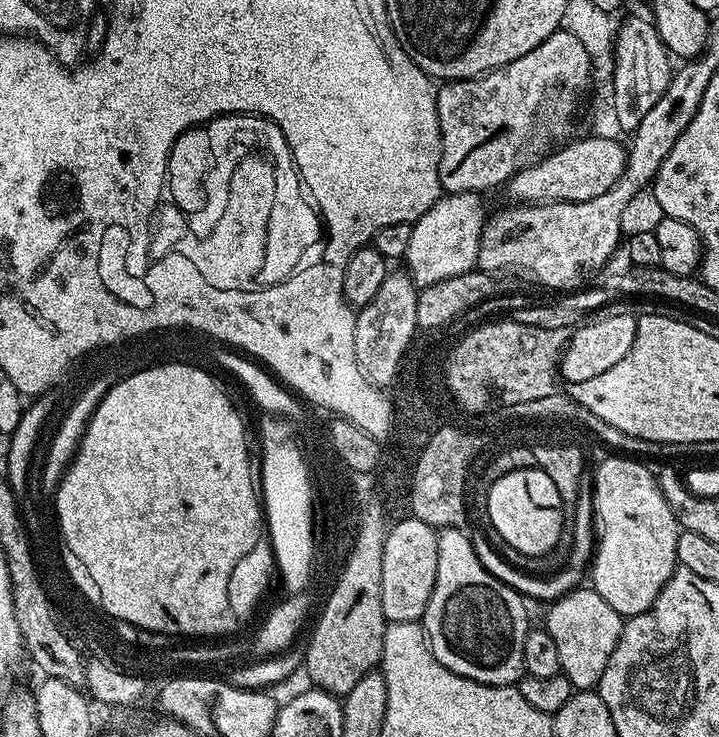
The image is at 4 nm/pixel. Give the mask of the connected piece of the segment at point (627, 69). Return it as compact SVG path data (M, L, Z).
M628 16L615 29L615 61L613 74L614 111L618 114L619 125L624 134L630 134L646 118L654 102L662 98L672 81L674 64L662 38L656 32L651 19Z

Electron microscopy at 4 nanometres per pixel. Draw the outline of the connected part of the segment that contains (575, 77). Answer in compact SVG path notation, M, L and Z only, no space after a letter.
M557 30L550 34L530 54L522 54L522 58L514 58L501 68L495 68L489 72L484 72L480 76L475 76L469 80L449 80L441 83L436 90L436 105L438 106L438 126L440 127L440 161L438 162L438 178L441 189L445 193L449 192L479 192L487 193L487 188L496 188L507 185L508 181L517 171L532 164L537 158L543 157L555 145L555 140L563 141L568 131L572 128L572 107L576 104L576 95L585 87L589 87L592 78L592 62L590 54L586 52L586 47L574 35Z

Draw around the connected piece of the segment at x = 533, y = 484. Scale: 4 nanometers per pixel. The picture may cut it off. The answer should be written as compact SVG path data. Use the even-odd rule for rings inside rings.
M538 467L514 469L493 482L488 492L488 512L495 530L522 554L546 554L562 531L562 498L553 480Z

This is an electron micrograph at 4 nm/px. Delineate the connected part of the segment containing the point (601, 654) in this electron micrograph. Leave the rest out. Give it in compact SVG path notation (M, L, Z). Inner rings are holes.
M580 586L575 591L558 597L551 601L547 608L548 617L542 620L542 627L550 634L550 638L554 638L554 642L558 646L558 662L561 673L572 683L573 689L595 689L606 670L606 662L610 662L610 654L614 654L614 650L618 646L620 635L624 629L625 617L619 616L614 610L614 606L610 606L610 602L606 602L588 586Z

